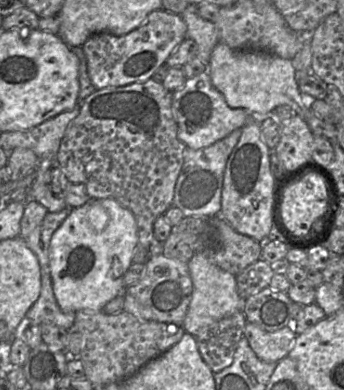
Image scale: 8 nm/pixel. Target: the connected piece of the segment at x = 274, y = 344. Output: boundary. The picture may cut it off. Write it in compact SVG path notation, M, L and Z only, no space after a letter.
M246 320L244 336L259 359L265 362L279 362L288 355L297 334L290 322L288 326L270 332Z

